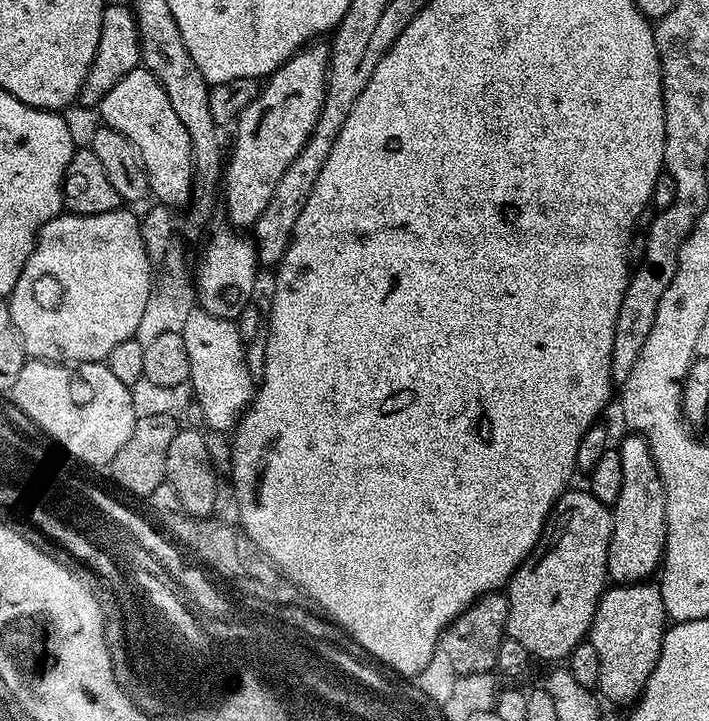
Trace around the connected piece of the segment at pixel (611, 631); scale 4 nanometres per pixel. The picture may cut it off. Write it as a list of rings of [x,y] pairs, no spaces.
[[[616,582],[605,587],[590,629],[590,642],[598,650],[598,663],[602,665],[598,692],[605,701],[628,705],[639,701],[660,657],[665,631],[664,603],[655,583]]]

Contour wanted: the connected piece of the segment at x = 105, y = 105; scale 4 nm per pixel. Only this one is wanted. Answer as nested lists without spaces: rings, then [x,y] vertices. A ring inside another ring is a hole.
[[[135,68],[98,106],[98,113],[107,127],[118,130],[134,146],[138,146],[138,154],[142,154],[142,162],[148,175],[148,191],[164,206],[187,205],[192,199],[192,147],[190,134],[186,134],[186,126],[174,114],[174,106],[170,106],[170,98],[166,98],[166,90],[150,74],[147,68]]]

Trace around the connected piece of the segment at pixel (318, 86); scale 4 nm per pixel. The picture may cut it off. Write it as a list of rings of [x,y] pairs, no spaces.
[[[309,46],[295,52],[281,68],[277,68],[271,76],[263,81],[257,96],[234,120],[236,137],[232,140],[232,152],[227,153],[226,167],[222,177],[222,204],[228,207],[228,216],[237,224],[240,230],[248,230],[255,225],[256,220],[266,210],[266,202],[274,198],[274,190],[282,174],[294,158],[298,158],[298,150],[306,146],[318,116],[324,105],[324,95],[328,85],[328,57],[329,49]]]

